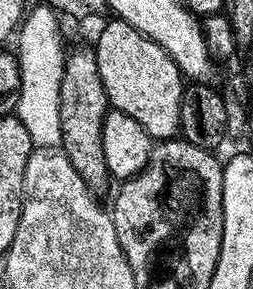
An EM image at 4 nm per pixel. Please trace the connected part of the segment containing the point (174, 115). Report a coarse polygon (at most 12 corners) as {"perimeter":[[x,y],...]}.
{"perimeter":[[110,18],[94,44],[109,107],[151,141],[180,132],[184,77]]}

